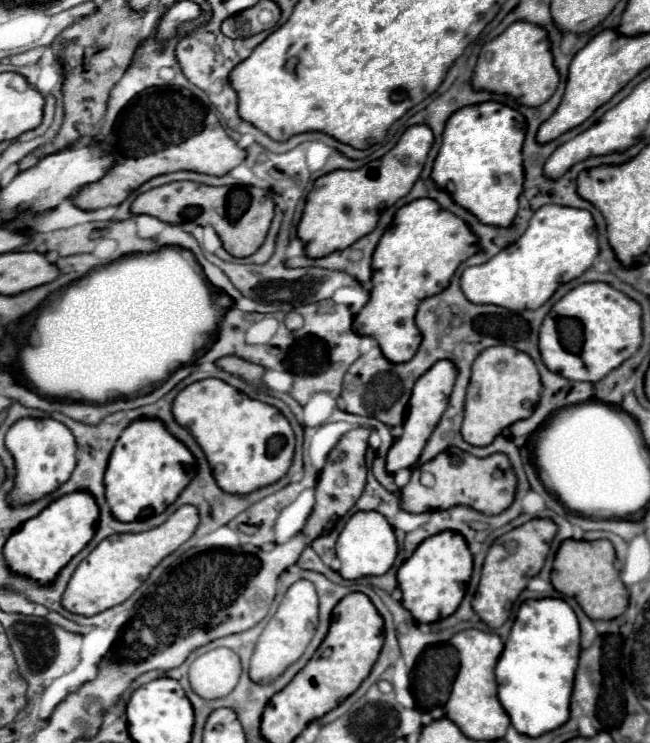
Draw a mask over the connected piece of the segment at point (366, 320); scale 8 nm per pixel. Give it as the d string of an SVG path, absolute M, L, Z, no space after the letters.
M418 198L406 206L402 206L398 212L396 212L396 226L390 230L384 232L382 240L378 242L376 246L376 252L374 252L374 276L372 276L372 292L370 292L370 300L368 304L356 314L354 318L354 328L356 332L360 332L362 336L374 336L382 348L382 354L392 360L394 364L398 362L408 362L420 342L422 342L422 336L420 336L420 330L416 328L414 324L414 316L416 316L416 310L418 310L418 304L428 298L428 296L436 296L440 294L448 284L450 284L450 278L454 276L456 268L466 260L470 258L472 254L478 252L478 236L468 228L468 224L458 218L456 214L440 208L440 204L432 198Z

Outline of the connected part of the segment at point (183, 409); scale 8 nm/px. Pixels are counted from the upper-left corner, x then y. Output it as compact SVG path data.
M206 378L184 388L176 396L172 412L196 436L212 464L216 482L226 492L244 494L274 484L292 464L296 438L286 416L278 408L248 398L218 378Z

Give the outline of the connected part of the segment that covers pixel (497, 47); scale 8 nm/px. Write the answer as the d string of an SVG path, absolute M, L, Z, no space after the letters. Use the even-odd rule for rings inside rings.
M514 22L500 36L482 46L478 64L472 76L476 88L488 88L490 92L510 94L524 106L544 104L558 88L558 68L554 66L554 56L550 50L550 40L546 28L532 22Z

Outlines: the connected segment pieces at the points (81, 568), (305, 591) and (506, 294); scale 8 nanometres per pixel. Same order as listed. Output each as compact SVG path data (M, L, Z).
M180 506L164 524L146 530L146 532L134 532L134 534L114 534L104 538L76 568L72 574L62 604L66 610L74 614L92 616L98 612L104 612L116 604L122 604L128 600L134 590L142 584L144 576L152 572L154 566L158 566L168 554L172 554L178 546L182 546L196 530L198 526L198 508L196 506Z
M298 580L288 588L280 608L276 610L276 614L272 616L272 620L266 624L264 632L258 638L258 644L250 660L250 678L260 684L270 684L272 680L276 680L284 672L284 668L294 664L304 654L306 646L314 636L316 624L318 624L316 588L310 580Z
M546 204L536 210L526 232L480 266L468 266L462 272L460 284L468 300L474 304L496 304L516 312L524 308L540 308L560 284L578 278L598 256L598 232L588 210Z

